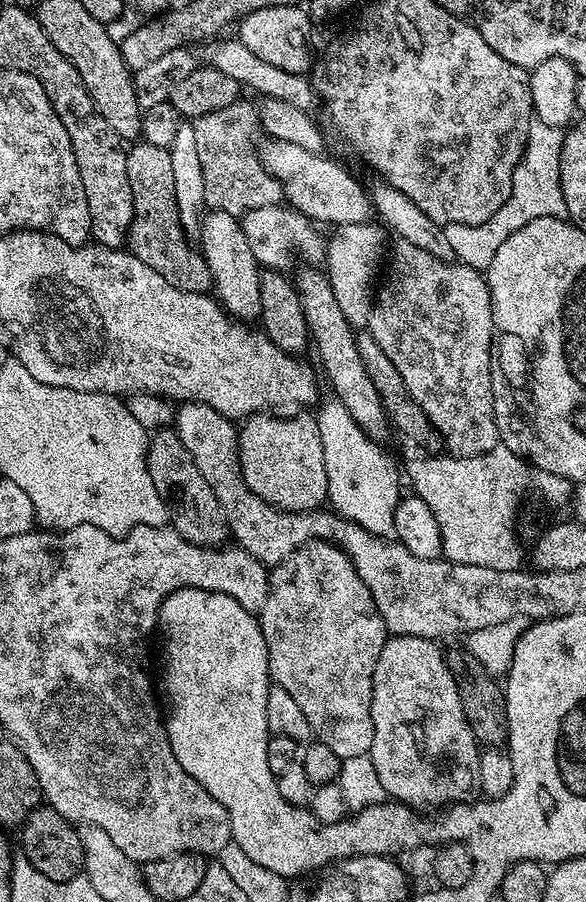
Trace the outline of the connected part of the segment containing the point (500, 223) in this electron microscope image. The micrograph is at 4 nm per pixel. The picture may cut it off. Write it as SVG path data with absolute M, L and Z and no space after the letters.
M533 119L528 135L528 145L524 147L524 156L520 165L514 170L514 182L510 190L510 198L490 218L481 224L445 224L444 240L453 252L455 259L461 264L477 270L486 270L490 262L494 262L494 254L498 254L498 246L514 234L514 230L522 230L526 222L534 222L534 218L547 216L567 217L566 198L562 196L560 181L560 155L564 145L564 128L546 126L546 122Z

